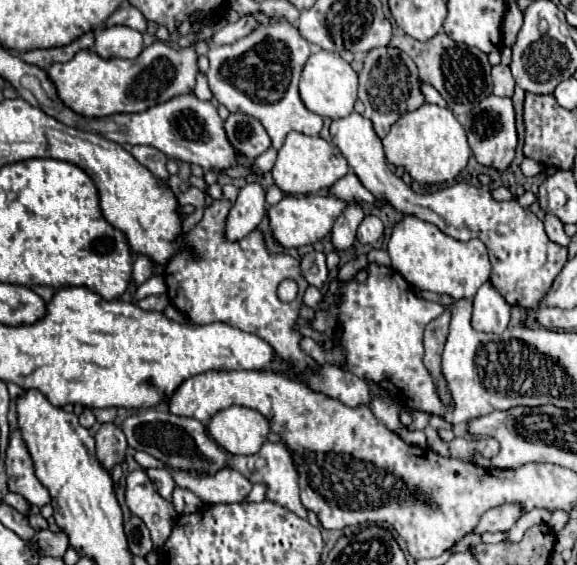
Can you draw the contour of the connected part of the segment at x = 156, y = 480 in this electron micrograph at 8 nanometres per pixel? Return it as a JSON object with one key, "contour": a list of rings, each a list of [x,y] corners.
{"contour":[[[146,469],[146,473],[148,473],[148,477],[152,479],[152,483],[156,485],[158,493],[160,493],[164,499],[170,501],[170,499],[172,499],[172,491],[174,491],[174,487],[176,487],[172,475],[170,475],[166,469]]]}

